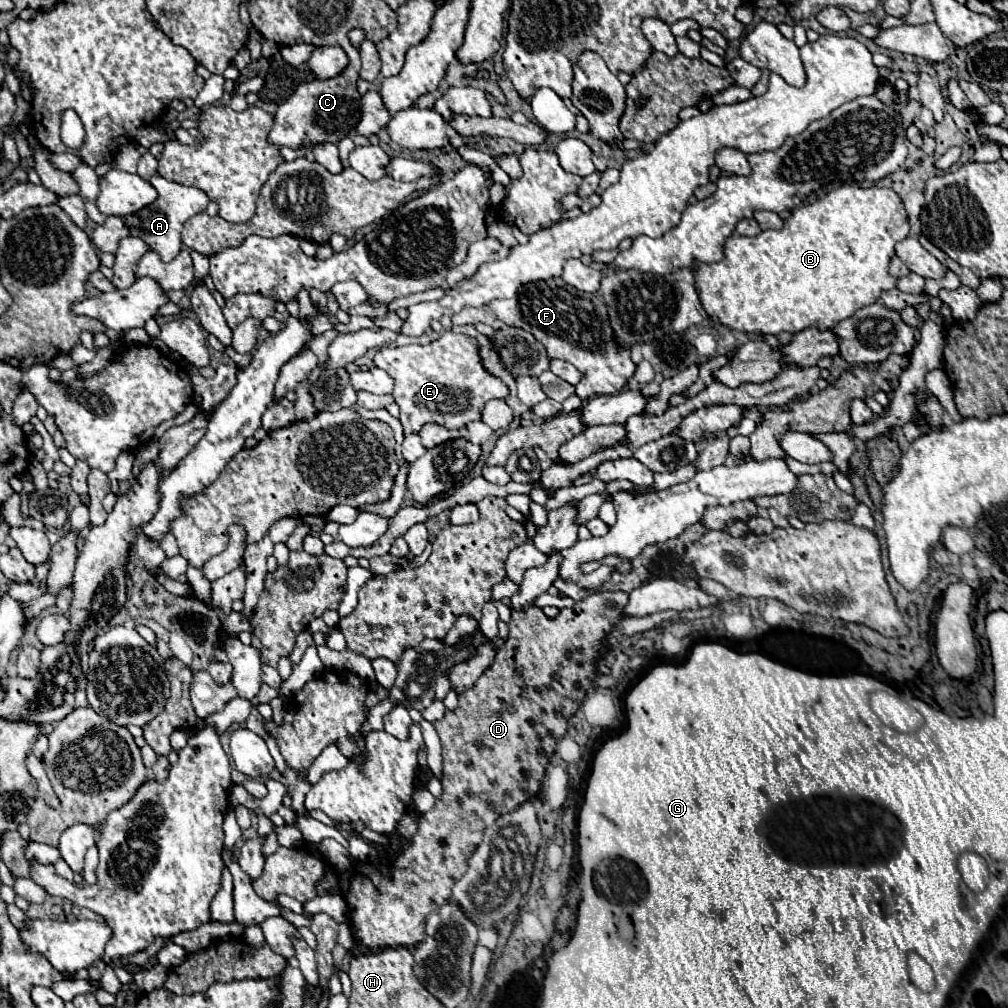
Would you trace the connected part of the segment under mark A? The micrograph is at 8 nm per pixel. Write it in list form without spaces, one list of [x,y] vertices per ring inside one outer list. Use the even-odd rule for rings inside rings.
[[[154,175],[150,179],[150,183],[156,185],[158,199],[152,205],[140,209],[138,213],[132,213],[132,215],[124,217],[124,223],[128,225],[132,237],[142,239],[148,245],[148,249],[156,251],[160,255],[160,259],[168,263],[182,249],[180,231],[182,231],[184,221],[188,221],[196,213],[206,211],[206,205],[208,205],[210,199],[208,199],[208,195],[204,191],[200,191],[196,187],[186,187],[186,185],[180,185],[180,183],[174,183],[174,181],[166,181],[164,177],[158,177],[158,175]]]

